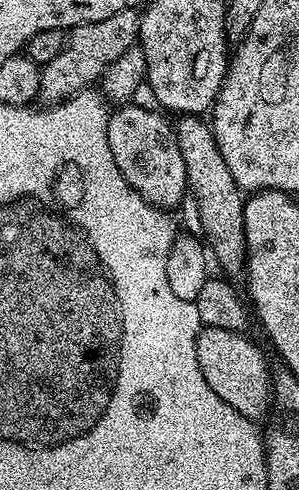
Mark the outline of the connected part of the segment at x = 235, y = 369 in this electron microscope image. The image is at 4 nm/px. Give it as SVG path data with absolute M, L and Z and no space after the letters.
M203 327L195 342L197 361L209 389L213 389L213 393L217 393L221 401L237 409L237 413L247 419L259 421L268 414L271 406L273 371L267 368L267 359L263 356L262 349L247 337L246 334L229 329Z

